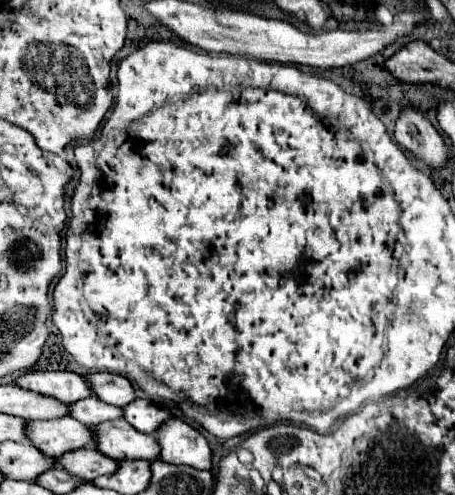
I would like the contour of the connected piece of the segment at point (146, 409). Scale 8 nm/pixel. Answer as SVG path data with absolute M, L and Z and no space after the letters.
M134 399L126 407L122 407L122 417L140 433L154 433L156 423L162 423L164 419L170 419L170 413L148 401L148 399Z

